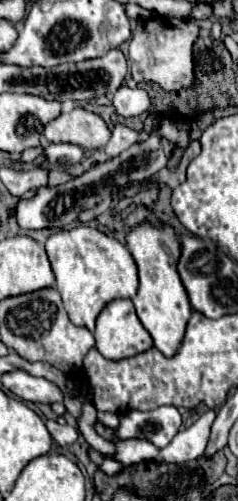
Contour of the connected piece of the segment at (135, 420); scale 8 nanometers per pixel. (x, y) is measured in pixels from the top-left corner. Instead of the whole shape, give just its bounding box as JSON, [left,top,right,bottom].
[95,407,181,449]

